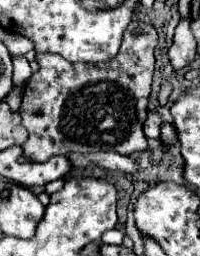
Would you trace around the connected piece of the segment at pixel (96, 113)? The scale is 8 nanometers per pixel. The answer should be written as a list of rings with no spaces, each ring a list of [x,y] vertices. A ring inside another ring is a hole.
[[[133,19],[123,35],[123,45],[113,61],[101,65],[69,63],[51,53],[39,53],[39,71],[23,87],[21,123],[29,133],[23,153],[31,161],[43,163],[53,155],[115,151],[135,155],[147,151],[143,121],[151,93],[157,33],[153,25]]]

